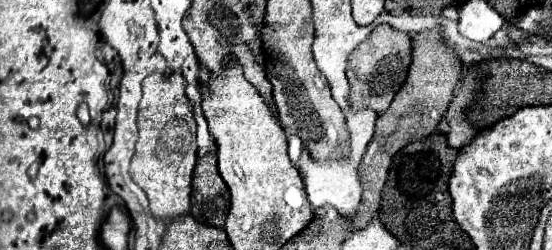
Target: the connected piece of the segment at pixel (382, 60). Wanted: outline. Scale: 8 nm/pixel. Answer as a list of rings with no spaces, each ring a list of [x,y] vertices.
[[[388,24],[376,26],[372,34],[368,36],[368,40],[358,44],[348,56],[346,76],[350,82],[348,100],[352,104],[352,110],[368,108],[368,110],[382,114],[390,106],[394,94],[400,90],[400,86],[406,80],[406,72],[410,66],[410,54],[412,54],[412,40],[408,34],[396,32]]]

